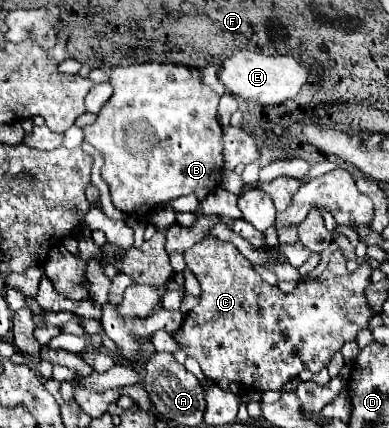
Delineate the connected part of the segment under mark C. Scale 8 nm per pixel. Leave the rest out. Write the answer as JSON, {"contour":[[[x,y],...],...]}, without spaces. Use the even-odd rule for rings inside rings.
{"contour":[[[206,236],[194,246],[194,250],[186,250],[184,262],[186,268],[198,278],[202,296],[198,306],[186,314],[184,324],[172,332],[172,336],[186,356],[196,358],[202,372],[208,378],[218,380],[220,386],[234,380],[254,390],[280,390],[286,380],[296,378],[304,368],[310,368],[310,372],[326,368],[328,360],[346,342],[356,340],[356,334],[366,328],[372,318],[372,310],[364,298],[364,288],[370,284],[372,268],[362,262],[356,272],[348,272],[346,258],[340,248],[332,252],[326,270],[318,278],[298,282],[292,294],[284,294],[276,286],[266,284],[234,244],[222,242],[214,236]]]}

